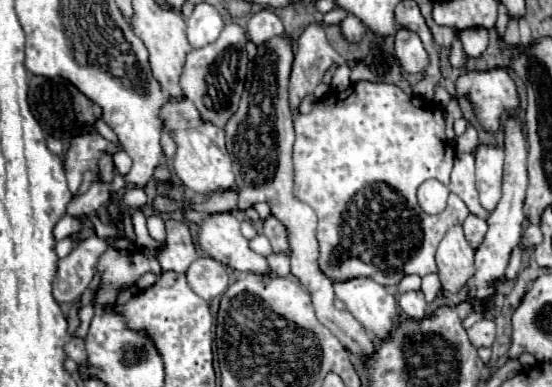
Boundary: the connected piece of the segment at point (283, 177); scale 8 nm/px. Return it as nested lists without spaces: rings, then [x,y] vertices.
[[[273,37],[273,41],[267,41],[257,49],[255,59],[247,67],[247,79],[245,79],[245,91],[239,101],[237,113],[227,121],[225,125],[225,137],[227,137],[227,149],[233,161],[233,173],[237,177],[237,185],[241,185],[237,211],[245,211],[247,207],[253,207],[255,203],[265,201],[273,215],[285,225],[289,233],[289,245],[291,245],[291,275],[299,279],[299,283],[309,291],[315,315],[317,319],[353,353],[363,355],[373,351],[373,339],[367,335],[363,325],[347,311],[339,311],[333,305],[333,283],[331,279],[321,271],[319,267],[319,243],[315,237],[317,231],[317,217],[313,209],[299,201],[293,193],[293,143],[295,143],[295,131],[293,131],[293,113],[287,101],[287,83],[293,63],[293,51],[291,43],[285,37]]]

